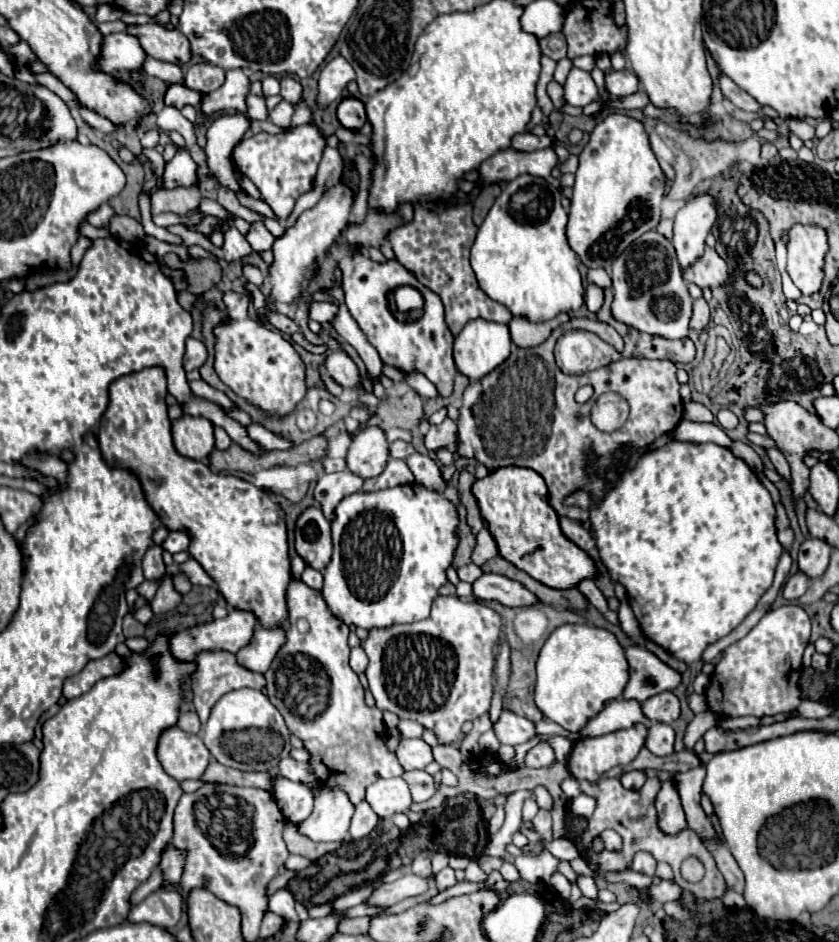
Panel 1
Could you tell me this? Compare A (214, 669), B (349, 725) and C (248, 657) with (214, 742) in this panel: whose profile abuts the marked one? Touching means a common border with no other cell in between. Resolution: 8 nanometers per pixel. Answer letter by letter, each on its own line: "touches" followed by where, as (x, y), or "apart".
A: touches (226, 693)
B: touches (278, 710)
C: apart

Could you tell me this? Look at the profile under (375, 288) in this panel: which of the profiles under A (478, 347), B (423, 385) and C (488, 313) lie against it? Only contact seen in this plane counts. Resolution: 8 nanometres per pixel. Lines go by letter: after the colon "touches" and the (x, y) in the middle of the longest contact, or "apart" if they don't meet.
A: touches (452, 356)
B: touches (425, 377)
C: touches (431, 291)

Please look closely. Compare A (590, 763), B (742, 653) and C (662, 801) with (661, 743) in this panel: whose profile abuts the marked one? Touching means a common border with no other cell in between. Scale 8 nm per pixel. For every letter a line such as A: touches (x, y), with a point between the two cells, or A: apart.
A: touches (645, 737)
B: apart
C: apart

